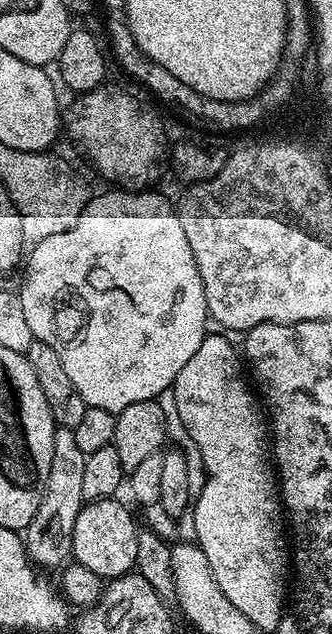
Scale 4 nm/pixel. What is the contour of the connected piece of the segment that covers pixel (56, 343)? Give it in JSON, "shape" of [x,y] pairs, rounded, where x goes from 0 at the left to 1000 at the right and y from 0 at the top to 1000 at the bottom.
{"shape":[[[470,300],[337,301],[349,303],[280,308],[211,363],[93,386],[54,465],[99,532],[139,539],[187,565],[187,577],[256,637],[352,651],[404,634],[467,631],[518,610],[548,577],[608,546],[614,509],[633,500],[608,438],[521,317],[515,322]]]}

